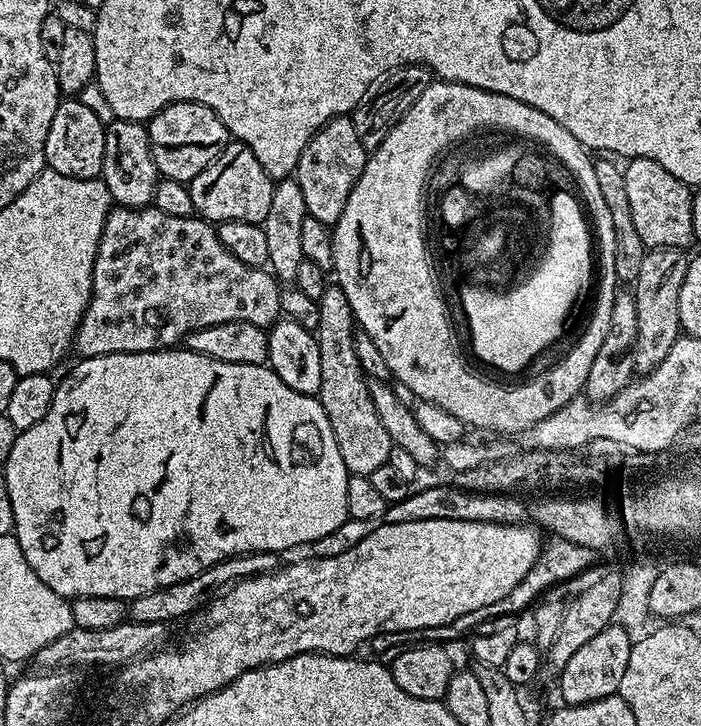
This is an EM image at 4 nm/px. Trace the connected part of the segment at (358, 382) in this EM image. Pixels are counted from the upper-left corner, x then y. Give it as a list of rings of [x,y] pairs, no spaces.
[[[332,282],[325,287],[318,303],[321,322],[314,331],[318,354],[322,358],[322,386],[318,399],[330,422],[330,430],[334,430],[334,442],[338,442],[338,454],[342,454],[348,475],[369,476],[378,470],[378,466],[387,464],[394,445],[386,426],[382,426],[382,418],[378,418],[378,410],[374,410],[374,398],[370,398],[368,389],[370,381],[354,350],[358,325],[352,317],[346,294],[339,284]]]

